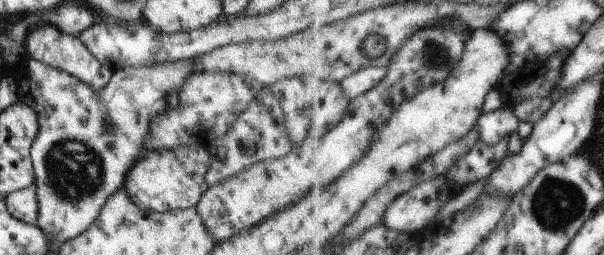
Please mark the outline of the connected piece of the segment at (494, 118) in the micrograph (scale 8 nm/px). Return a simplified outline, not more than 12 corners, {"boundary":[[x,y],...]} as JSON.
{"boundary":[[510,107],[483,112],[475,124],[480,140],[499,144],[517,133]]}

